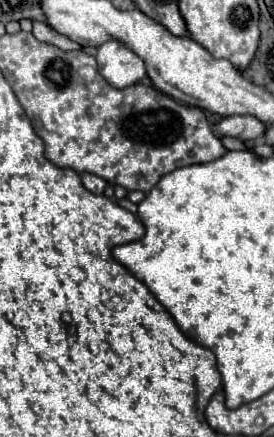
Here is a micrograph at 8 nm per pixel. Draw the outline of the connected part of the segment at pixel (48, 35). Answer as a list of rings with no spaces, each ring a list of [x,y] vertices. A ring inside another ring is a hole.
[[[36,22],[33,23],[32,34],[40,40],[40,42],[46,42],[46,44],[52,44],[52,46],[56,46],[56,48],[60,48],[60,50],[78,50],[80,46],[76,44],[76,42],[72,42],[72,40],[68,40],[66,36],[62,36],[62,34],[58,34],[56,30],[52,30],[46,22]]]

